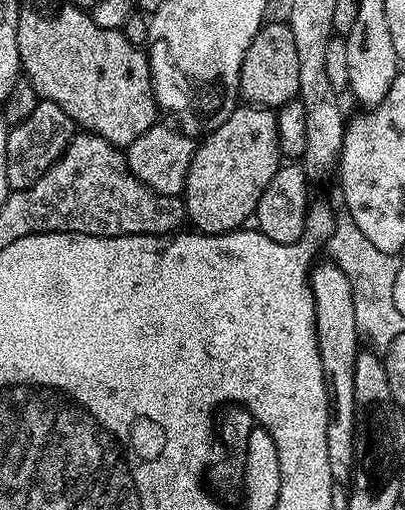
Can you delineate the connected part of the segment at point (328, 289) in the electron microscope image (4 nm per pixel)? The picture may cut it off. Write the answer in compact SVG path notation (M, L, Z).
M316 262L311 269L311 292L315 302L315 332L317 347L321 353L321 369L323 380L327 386L327 401L331 405L331 416L327 419L325 429L325 450L329 457L329 473L336 484L350 484L351 474L355 471L355 406L353 405L353 365L361 350L361 336L357 329L357 317L353 309L353 289L349 285L349 277L341 273L341 269L333 262Z

